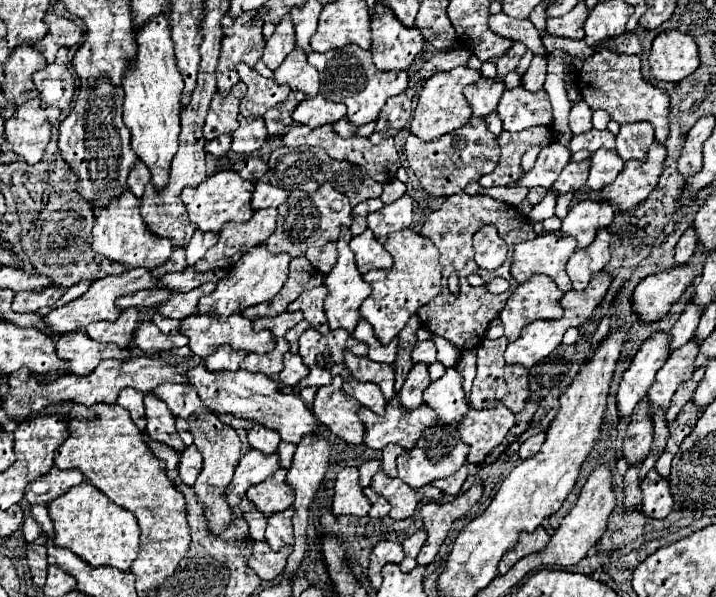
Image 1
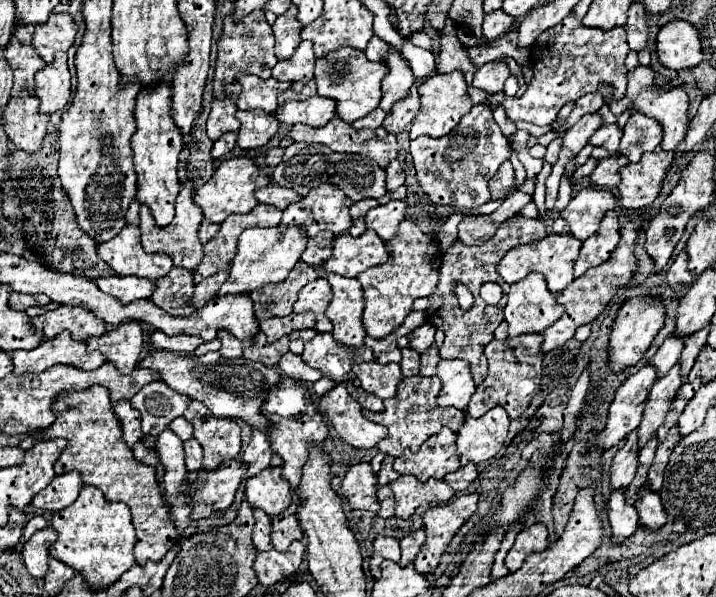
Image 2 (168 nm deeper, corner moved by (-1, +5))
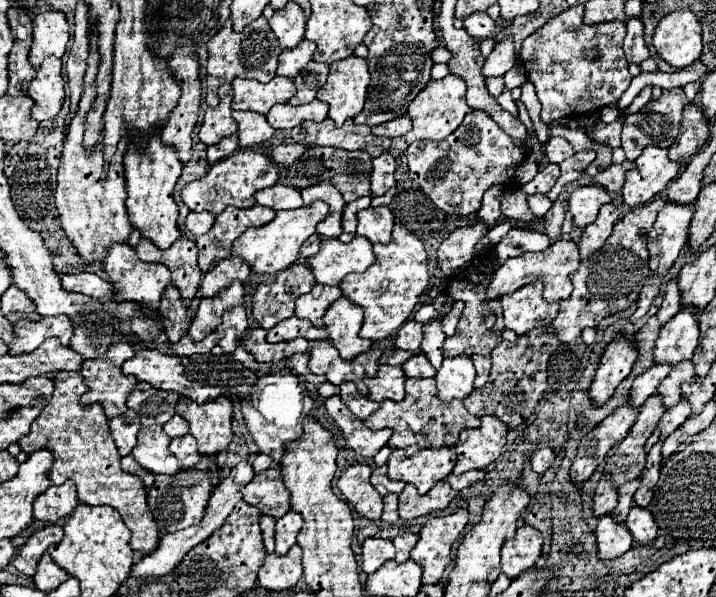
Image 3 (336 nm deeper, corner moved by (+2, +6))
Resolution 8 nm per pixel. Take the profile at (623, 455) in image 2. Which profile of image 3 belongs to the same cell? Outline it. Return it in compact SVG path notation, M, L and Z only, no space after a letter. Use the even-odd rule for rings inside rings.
M604 473L598 487L596 487L596 493L594 493L594 505L592 505L592 513L594 517L604 517L604 515L610 515L614 511L614 507L618 505L618 491L612 489L610 485L610 477Z

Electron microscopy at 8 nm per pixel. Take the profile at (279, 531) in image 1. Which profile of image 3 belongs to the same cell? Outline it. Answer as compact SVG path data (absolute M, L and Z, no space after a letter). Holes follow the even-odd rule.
M288 511L276 521L276 553L284 555L292 545L296 545L296 535L302 529L302 517L296 511Z

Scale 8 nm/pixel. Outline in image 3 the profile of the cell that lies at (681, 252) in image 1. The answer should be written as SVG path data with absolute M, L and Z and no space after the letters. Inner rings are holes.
M670 281L666 287L666 295L664 295L664 303L658 309L656 317L660 321L660 325L666 325L676 313L680 311L680 289L676 281Z

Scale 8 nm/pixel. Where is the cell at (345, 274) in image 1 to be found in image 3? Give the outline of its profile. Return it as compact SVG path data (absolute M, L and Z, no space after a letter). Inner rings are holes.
M340 297L324 315L324 329L330 333L330 343L342 359L358 357L372 347L372 341L358 337L362 325L362 309Z

